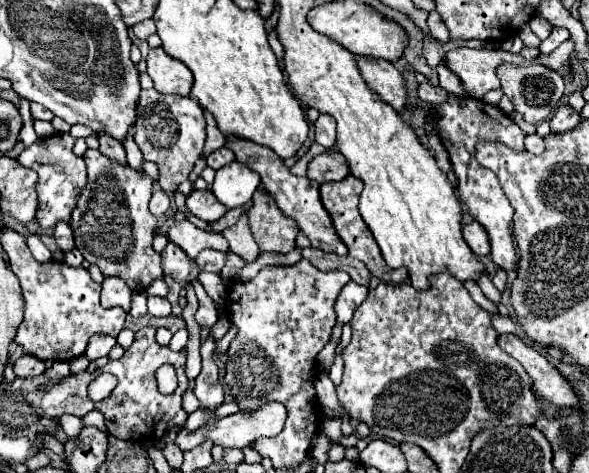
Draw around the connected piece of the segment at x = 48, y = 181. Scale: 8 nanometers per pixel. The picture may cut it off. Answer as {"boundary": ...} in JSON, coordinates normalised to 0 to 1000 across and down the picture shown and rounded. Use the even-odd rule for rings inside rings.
{"boundary":[[[95,281],[81,294],[61,294],[31,332],[31,345],[37,353],[48,353],[48,357],[65,366],[61,404],[65,404],[68,429],[65,429],[61,463],[65,463],[71,484],[88,484],[98,467],[119,467],[122,438],[129,438],[129,421],[136,416],[136,404],[146,391],[143,336],[129,332],[122,323],[126,302],[129,302],[129,294],[119,281]]]}

